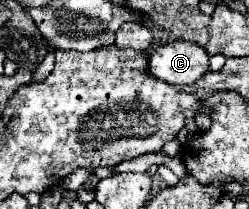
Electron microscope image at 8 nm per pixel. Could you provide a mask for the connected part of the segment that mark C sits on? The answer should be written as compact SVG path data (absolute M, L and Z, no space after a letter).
M170 42L148 54L148 74L166 84L194 84L208 72L208 54L192 42Z

